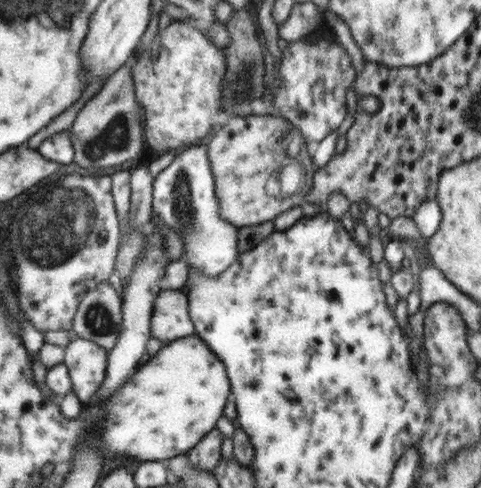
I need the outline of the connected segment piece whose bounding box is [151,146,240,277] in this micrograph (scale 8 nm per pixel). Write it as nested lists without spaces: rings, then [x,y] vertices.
[[[191,146],[177,154],[171,163],[163,168],[152,182],[152,212],[157,214],[162,222],[175,231],[183,241],[181,258],[187,263],[187,270],[197,269],[207,277],[217,277],[234,260],[239,257],[237,250],[237,228],[218,218],[220,202],[215,194],[215,180],[209,172],[208,152],[206,146]]]

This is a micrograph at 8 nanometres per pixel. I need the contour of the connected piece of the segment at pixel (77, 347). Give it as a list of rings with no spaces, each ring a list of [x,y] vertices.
[[[73,336],[63,347],[62,364],[68,370],[71,391],[82,403],[89,402],[104,382],[105,350],[89,339]]]

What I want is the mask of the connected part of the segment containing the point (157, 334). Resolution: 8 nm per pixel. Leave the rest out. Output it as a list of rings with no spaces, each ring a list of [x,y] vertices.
[[[163,287],[155,300],[152,335],[162,344],[195,334],[195,324],[187,316],[187,298],[181,291]]]

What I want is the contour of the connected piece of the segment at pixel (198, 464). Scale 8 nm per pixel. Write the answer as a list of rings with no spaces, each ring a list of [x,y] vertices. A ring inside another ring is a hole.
[[[212,430],[197,442],[193,449],[189,449],[184,456],[197,470],[215,469],[222,457],[221,448],[224,436],[219,430]]]

